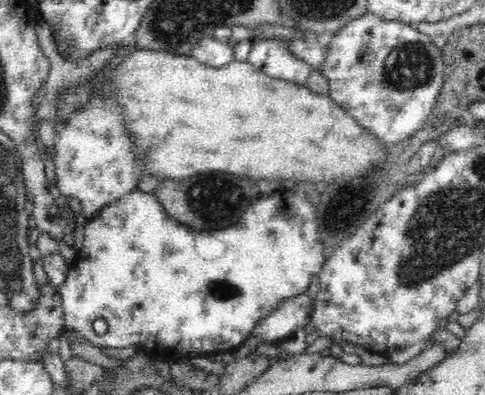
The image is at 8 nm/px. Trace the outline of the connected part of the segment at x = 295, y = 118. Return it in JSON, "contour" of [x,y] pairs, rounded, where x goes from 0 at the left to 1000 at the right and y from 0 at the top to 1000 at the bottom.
{"contour":[[[280,122],[280,129],[268,134],[268,144],[256,144],[239,170],[225,170],[221,162],[210,177],[198,177],[184,190],[186,200],[177,200],[173,210],[144,220],[144,225],[128,225],[120,235],[120,251],[113,258],[113,296],[103,301],[109,324],[120,339],[120,327],[132,322],[144,301],[153,301],[157,286],[165,286],[169,276],[177,276],[196,248],[204,243],[223,243],[231,248],[231,258],[245,266],[245,291],[252,291],[252,311],[264,332],[264,342],[272,347],[272,382],[276,400],[285,410],[285,425],[297,446],[328,448],[330,453],[375,458],[400,438],[416,438],[416,433],[470,433],[478,443],[511,443],[511,448],[528,448],[528,453],[577,453],[577,448],[594,448],[602,453],[610,443],[610,453],[619,458],[635,458],[643,453],[652,458],[689,458],[689,453],[705,453],[705,448],[730,448],[738,438],[751,438],[755,428],[763,428],[763,418],[779,418],[792,403],[796,387],[796,367],[788,367],[781,357],[757,342],[744,322],[705,281],[674,243],[660,243],[635,228],[627,215],[614,218],[602,210],[557,195],[536,177],[528,177],[511,154],[478,154],[472,165],[458,172],[441,172],[419,165],[414,157],[392,147],[386,139],[365,139],[363,134],[346,134],[338,129],[313,129],[309,124]]]}

